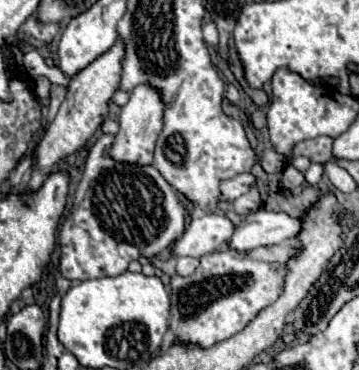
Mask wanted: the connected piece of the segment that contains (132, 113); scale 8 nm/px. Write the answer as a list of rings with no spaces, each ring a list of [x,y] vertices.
[[[147,85],[135,87],[129,103],[125,107],[121,107],[119,133],[115,135],[115,141],[109,149],[109,157],[113,157],[113,161],[129,163],[129,165],[151,165],[155,141],[163,127],[163,109],[165,109],[165,105],[161,103],[161,97],[155,89],[151,89]]]

